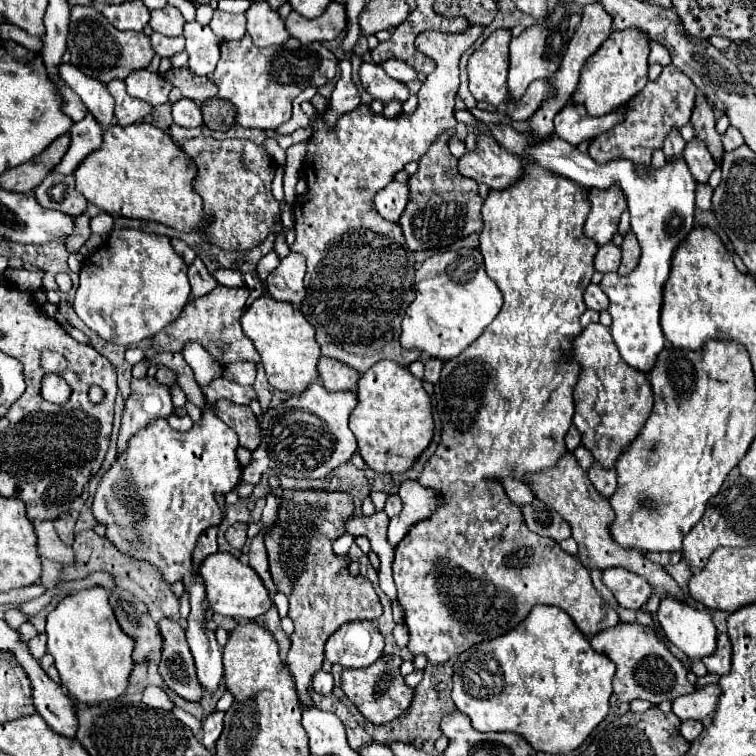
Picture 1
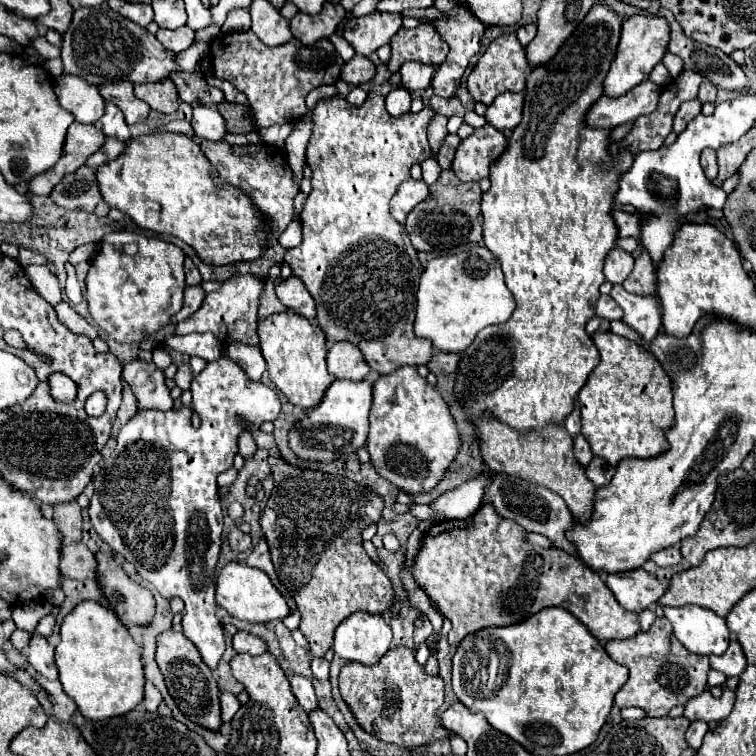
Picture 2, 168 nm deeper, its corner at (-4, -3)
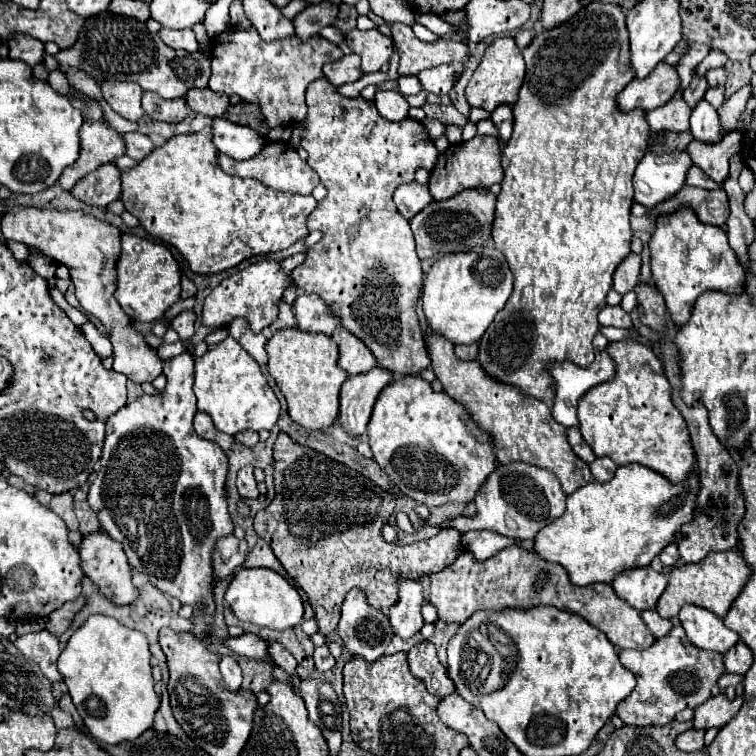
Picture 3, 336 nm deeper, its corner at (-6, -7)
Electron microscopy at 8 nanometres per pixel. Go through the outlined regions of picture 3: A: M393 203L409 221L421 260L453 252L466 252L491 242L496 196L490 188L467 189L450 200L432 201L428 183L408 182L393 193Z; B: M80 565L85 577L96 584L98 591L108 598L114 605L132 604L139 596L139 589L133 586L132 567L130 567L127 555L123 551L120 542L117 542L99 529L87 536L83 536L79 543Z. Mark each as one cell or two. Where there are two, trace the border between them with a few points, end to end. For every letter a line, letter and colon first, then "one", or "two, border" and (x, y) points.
A: two, border (431, 200), (425, 207), (407, 220)
B: one

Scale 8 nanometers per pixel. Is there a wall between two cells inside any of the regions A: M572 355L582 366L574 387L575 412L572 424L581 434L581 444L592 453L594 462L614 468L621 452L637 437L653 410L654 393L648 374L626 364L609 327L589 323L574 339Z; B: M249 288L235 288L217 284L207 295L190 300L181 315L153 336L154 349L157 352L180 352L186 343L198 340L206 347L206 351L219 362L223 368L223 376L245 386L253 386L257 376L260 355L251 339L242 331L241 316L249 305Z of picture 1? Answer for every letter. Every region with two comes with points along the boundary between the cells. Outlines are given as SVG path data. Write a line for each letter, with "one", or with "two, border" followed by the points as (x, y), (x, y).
A: one
B: two, border (257, 364), (250, 360), (235, 360), (223, 365)

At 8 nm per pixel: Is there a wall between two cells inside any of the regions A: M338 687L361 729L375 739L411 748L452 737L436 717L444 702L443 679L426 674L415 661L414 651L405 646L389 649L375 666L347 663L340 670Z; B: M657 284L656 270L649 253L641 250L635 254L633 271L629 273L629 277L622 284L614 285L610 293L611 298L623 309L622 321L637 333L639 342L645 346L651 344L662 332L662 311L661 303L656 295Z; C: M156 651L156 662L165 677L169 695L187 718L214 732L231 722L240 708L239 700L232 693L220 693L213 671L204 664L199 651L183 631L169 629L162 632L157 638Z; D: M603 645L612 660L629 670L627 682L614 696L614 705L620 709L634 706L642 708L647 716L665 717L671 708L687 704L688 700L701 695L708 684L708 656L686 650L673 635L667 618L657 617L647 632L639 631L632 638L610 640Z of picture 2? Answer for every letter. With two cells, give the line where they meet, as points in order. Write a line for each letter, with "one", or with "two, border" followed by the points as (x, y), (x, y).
A: one
B: two, border (622, 284), (629, 291), (640, 294), (652, 293), (655, 295)
C: two, border (220, 693), (219, 710), (223, 723)
D: one

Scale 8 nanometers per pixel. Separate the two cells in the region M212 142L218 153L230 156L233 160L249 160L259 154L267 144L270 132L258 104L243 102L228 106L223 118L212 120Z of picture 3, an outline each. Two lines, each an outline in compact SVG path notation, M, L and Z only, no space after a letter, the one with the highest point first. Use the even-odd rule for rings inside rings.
M243 102L228 106L224 117L232 124L239 124L241 126L248 126L258 132L261 137L267 139L270 129L268 128L264 115L260 112L258 104Z
M225 117L212 120L212 142L218 153L230 156L233 160L249 160L263 150L267 139L261 137L258 132L232 124Z

